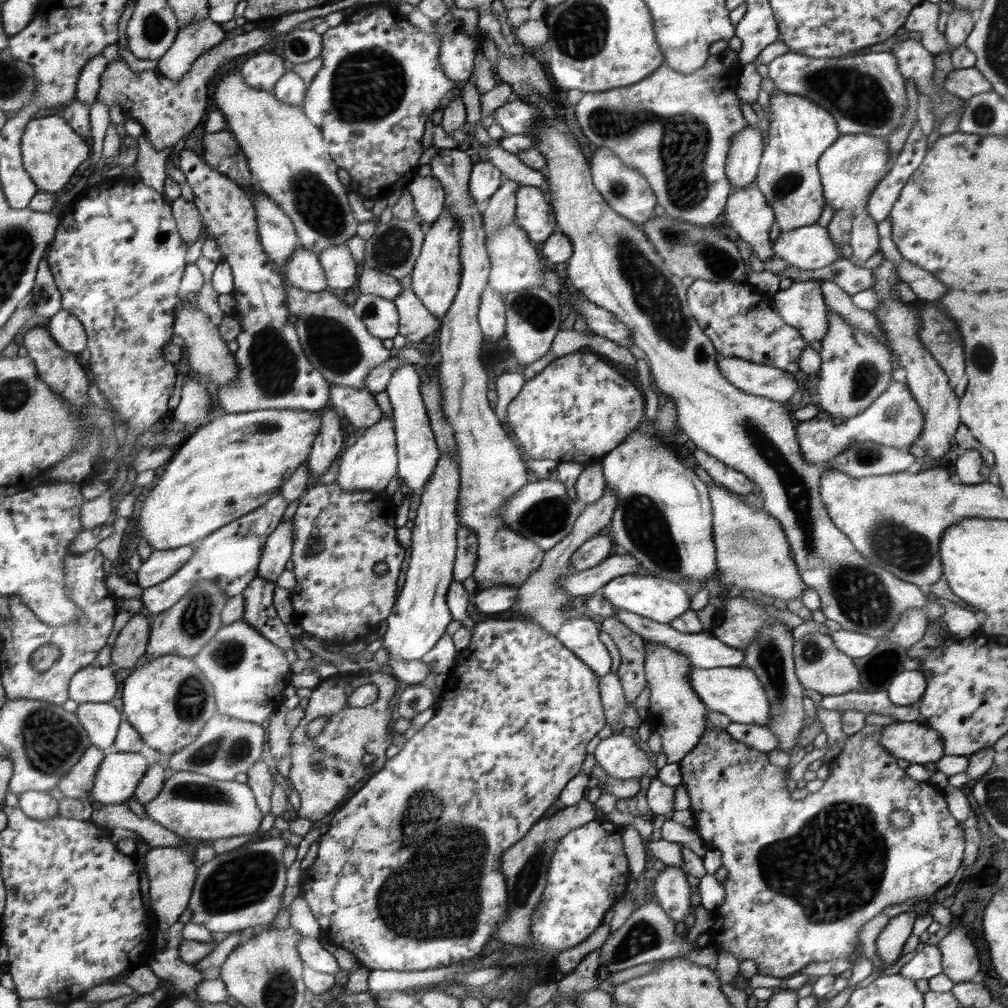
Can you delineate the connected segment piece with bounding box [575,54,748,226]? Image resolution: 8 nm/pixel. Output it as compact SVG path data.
M710 55L702 68L690 74L682 74L663 64L647 77L648 80L641 80L642 84L610 92L590 92L584 94L584 98L577 96L575 102L575 116L584 136L594 146L609 148L624 164L642 173L666 215L698 226L721 221L731 191L725 173L731 136L748 125L736 93L742 64L725 66L721 56Z

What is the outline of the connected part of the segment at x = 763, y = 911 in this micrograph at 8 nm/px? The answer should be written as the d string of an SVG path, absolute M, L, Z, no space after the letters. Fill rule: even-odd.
M866 724L860 732L848 736L840 755L829 763L830 776L824 780L822 788L815 794L809 793L803 800L792 800L786 782L786 775L789 773L787 768L770 764L767 752L746 747L746 744L733 740L725 730L719 728L704 731L702 739L698 741L694 750L678 763L681 766L681 784L686 786L690 797L689 809L694 813L697 833L708 846L722 852L722 863L728 871L728 878L721 882L725 892L724 900L719 907L714 909L715 922L707 933L719 950L729 952L738 959L738 962L754 960L757 974L775 976L785 980L798 974L810 962L828 961L834 958L848 960L852 952L860 949L858 931L863 924L880 914L884 908L892 904L902 904L909 898L920 898L916 903L929 902L928 898L932 898L938 890L944 888L958 872L965 851L964 833L960 829L961 822L949 813L944 790L928 781L917 781L908 777L905 770L897 766L895 756L880 745L882 730L884 730L883 725ZM894 810L908 811L912 815L912 822L906 828L892 826L890 815Z

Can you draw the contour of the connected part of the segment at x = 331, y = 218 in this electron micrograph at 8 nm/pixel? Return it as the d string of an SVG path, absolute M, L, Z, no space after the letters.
M240 70L226 73L218 84L213 84L213 99L227 122L225 130L230 131L246 155L247 165L256 184L269 196L292 221L300 248L311 252L324 252L326 248L346 245L356 232L356 220L352 218L348 196L338 180L337 163L328 154L324 134L297 105L278 100L272 91L252 88L243 79Z

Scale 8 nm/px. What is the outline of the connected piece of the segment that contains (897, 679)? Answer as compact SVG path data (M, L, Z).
M904 669L892 679L887 695L895 705L916 705L926 690L926 685L926 679L919 669Z

